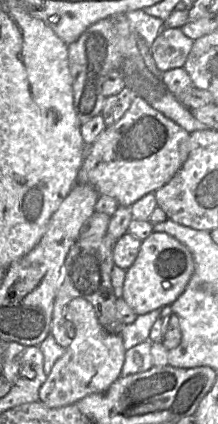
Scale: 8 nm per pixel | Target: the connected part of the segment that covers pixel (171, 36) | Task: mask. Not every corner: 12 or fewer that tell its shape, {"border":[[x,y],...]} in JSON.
{"border":[[163,28],[150,45],[158,71],[183,67],[193,43]]}

